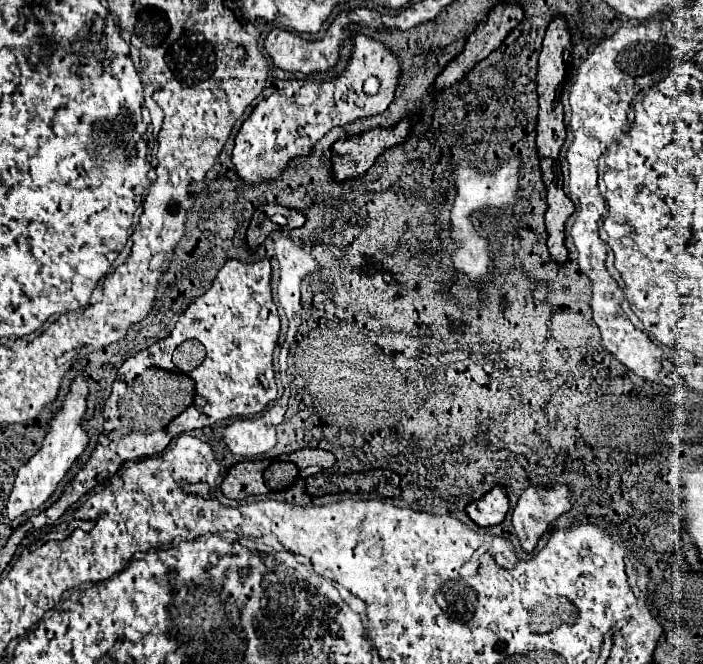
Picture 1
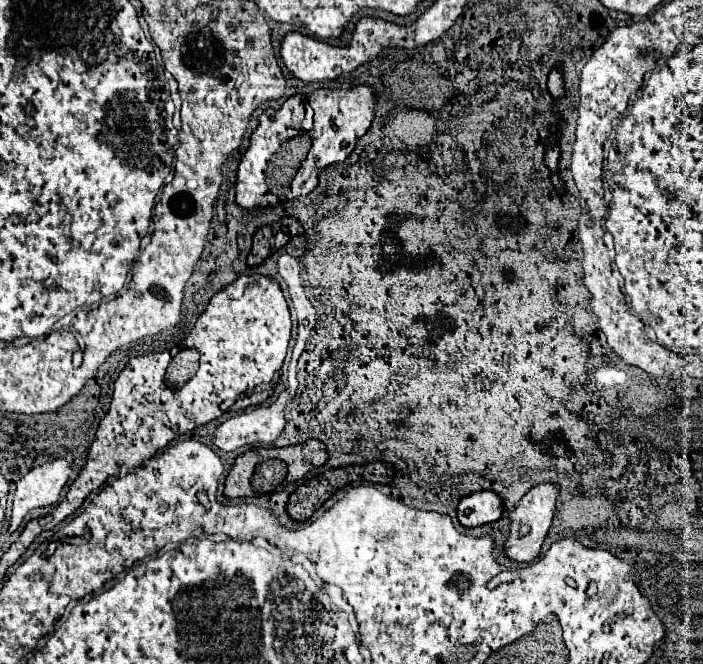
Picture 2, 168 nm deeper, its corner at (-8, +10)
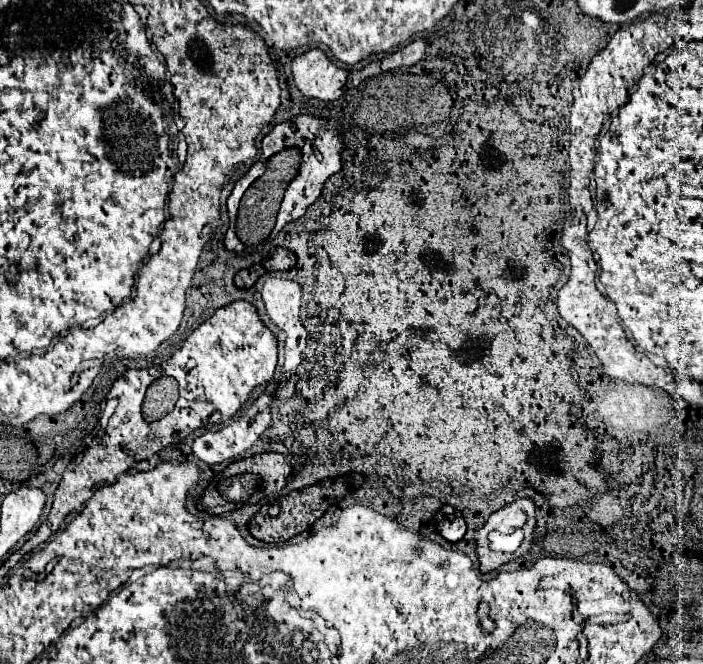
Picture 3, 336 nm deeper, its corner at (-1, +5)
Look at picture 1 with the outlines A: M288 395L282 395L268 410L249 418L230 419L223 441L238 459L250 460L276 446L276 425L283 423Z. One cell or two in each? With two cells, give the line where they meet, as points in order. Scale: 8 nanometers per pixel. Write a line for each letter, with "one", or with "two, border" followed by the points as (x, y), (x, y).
A: one

